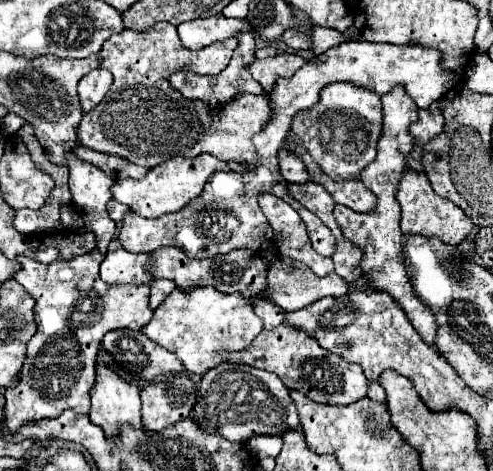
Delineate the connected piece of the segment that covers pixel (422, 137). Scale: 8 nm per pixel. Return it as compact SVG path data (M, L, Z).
M432 103L430 109L418 109L418 115L420 115L420 121L414 123L410 131L412 131L412 137L416 139L416 147L420 149L424 143L428 143L428 139L436 137L442 131L444 119L440 115L438 103Z

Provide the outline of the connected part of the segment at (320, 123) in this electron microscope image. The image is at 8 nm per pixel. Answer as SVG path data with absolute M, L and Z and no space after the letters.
M332 83L320 91L320 99L312 109L294 115L286 143L300 143L330 179L342 181L356 177L376 157L376 143L380 135L380 95L354 83Z

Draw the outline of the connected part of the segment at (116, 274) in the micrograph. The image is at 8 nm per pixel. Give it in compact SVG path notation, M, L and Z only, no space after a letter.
M118 239L108 245L106 257L100 266L100 278L108 284L148 283L150 281L150 255L126 251Z

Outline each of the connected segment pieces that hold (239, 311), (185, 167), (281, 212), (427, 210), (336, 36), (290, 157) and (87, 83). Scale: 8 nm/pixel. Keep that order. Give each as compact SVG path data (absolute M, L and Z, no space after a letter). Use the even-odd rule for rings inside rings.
M176 287L168 295L168 299L164 299L164 303L160 303L156 307L152 321L142 327L142 333L148 339L152 339L154 343L162 345L164 349L176 353L178 359L184 363L186 371L198 373L198 375L220 365L222 363L222 359L220 359L222 351L232 353L232 351L242 351L244 347L248 347L260 331L262 331L262 319L256 317L256 313L252 311L252 305L242 295L224 295L224 293L216 291L214 287L190 287L188 291L180 291Z
M198 155L194 159L172 159L168 163L162 163L154 167L154 171L146 173L142 179L120 179L112 187L112 195L116 201L128 205L134 213L140 213L144 217L160 217L164 213L176 213L184 205L188 205L192 199L200 195L204 189L204 183L208 177L216 171L246 171L236 161L222 161L214 155Z
M266 193L258 197L262 213L268 217L273 229L272 242L279 256L290 257L306 263L316 275L324 277L334 271L334 263L330 257L322 257L314 251L310 237L306 233L306 225L300 215L280 197Z
M408 169L406 175L400 181L400 189L396 193L396 199L402 207L402 233L406 235L424 235L424 237L440 237L444 243L458 245L466 239L474 237L474 223L472 219L452 201L442 199L432 187L426 175Z
M316 25L316 27L312 29L310 39L312 39L312 51L314 51L314 55L320 55L320 53L328 51L328 49L334 47L334 45L340 45L340 43L348 41L356 41L355 39L346 39L342 37L342 33L336 31L336 29L320 27L320 25Z
M282 145L280 151L278 151L278 161L280 161L280 173L286 181L292 181L292 183L310 183L310 175L306 171L306 165L304 161L294 153L294 149L288 149L288 145Z
M96 69L96 71L90 71L88 75L84 75L84 79L78 85L82 109L90 111L92 107L96 107L108 93L110 83L112 83L112 75L104 69Z

